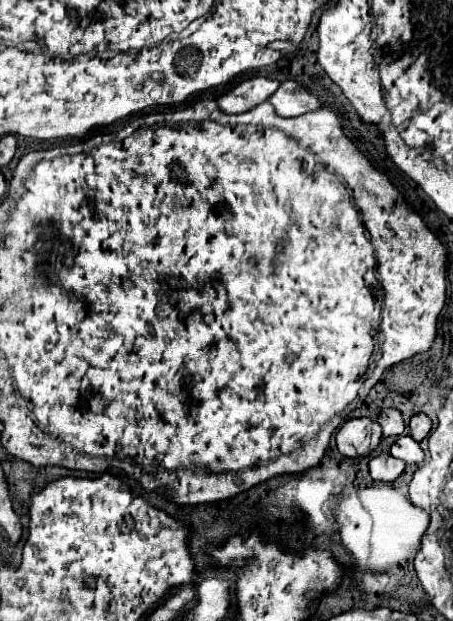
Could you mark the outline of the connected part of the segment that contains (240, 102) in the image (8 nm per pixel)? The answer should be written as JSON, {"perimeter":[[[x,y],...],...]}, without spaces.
{"perimeter":[[[254,76],[243,80],[239,87],[235,87],[231,93],[225,93],[217,99],[217,105],[227,115],[239,115],[245,113],[259,103],[267,101],[279,87],[279,81],[273,81],[263,76]]]}

